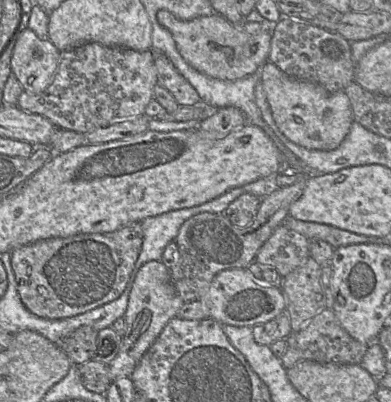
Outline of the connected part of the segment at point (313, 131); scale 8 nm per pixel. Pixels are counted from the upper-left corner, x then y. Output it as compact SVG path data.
M270 61L260 68L260 81L277 127L291 142L309 150L330 151L336 149L349 133L354 118L349 98L343 90L328 90L319 84L293 78Z

